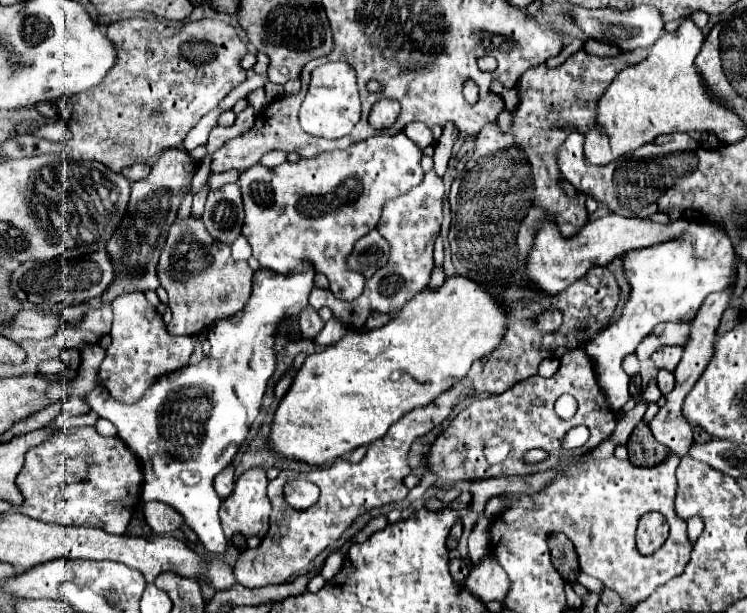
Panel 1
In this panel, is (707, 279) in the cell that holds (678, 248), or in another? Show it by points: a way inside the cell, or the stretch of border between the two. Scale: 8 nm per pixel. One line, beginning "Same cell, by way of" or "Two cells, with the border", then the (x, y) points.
Same cell, by way of (696, 274)

